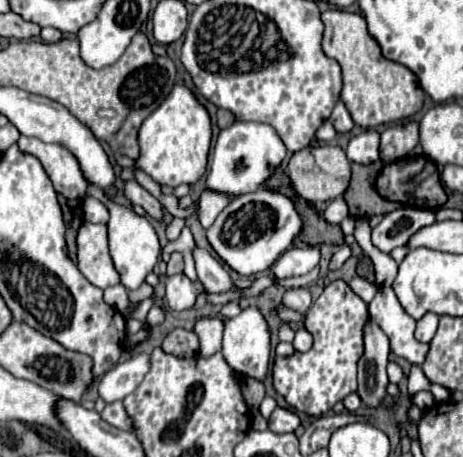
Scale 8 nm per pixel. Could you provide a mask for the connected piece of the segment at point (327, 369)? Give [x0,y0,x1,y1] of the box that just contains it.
[274,281,368,417]

